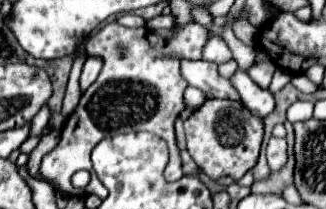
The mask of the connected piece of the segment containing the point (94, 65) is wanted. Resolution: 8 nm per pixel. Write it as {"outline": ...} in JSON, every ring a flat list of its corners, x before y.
{"outline":[[96,56,86,58,84,68,82,68,82,76,80,76,80,88,82,88,82,92,98,78,100,70,102,70,102,60,100,58,96,58]]}

